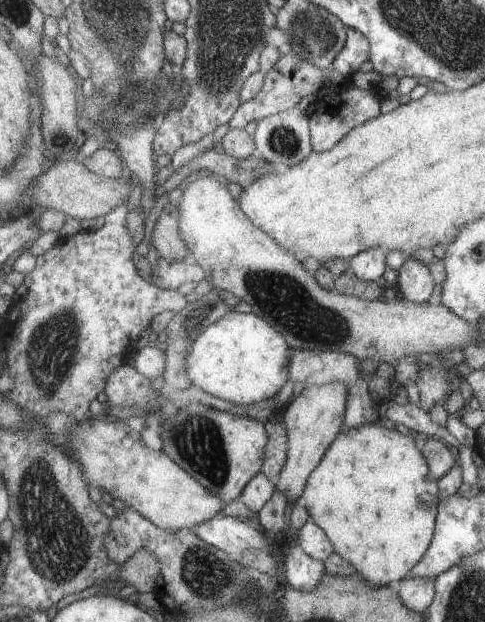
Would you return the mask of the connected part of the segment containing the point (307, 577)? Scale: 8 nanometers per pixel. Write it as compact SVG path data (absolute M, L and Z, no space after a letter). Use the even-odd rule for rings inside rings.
M292 546L284 556L286 582L298 590L314 590L326 572L324 562L310 558L300 546Z

